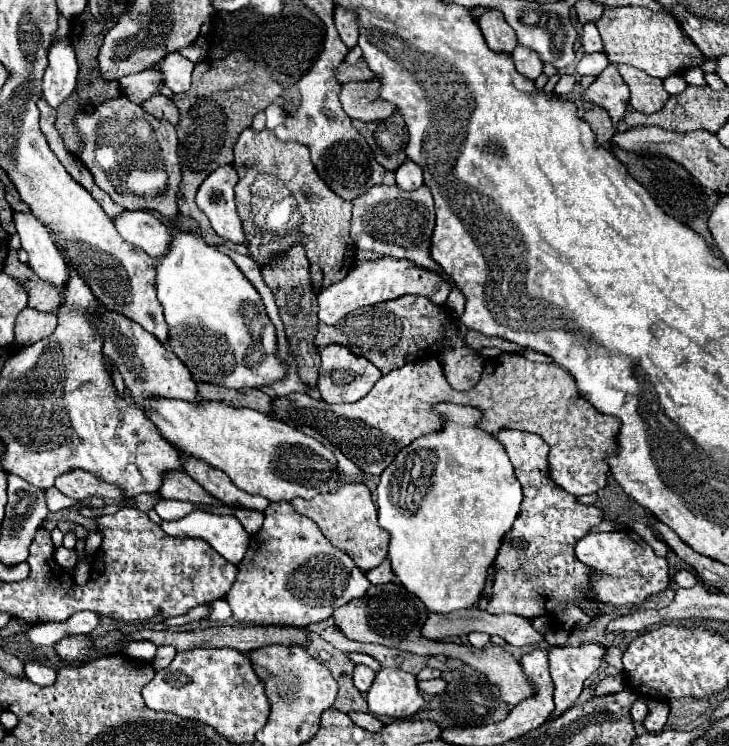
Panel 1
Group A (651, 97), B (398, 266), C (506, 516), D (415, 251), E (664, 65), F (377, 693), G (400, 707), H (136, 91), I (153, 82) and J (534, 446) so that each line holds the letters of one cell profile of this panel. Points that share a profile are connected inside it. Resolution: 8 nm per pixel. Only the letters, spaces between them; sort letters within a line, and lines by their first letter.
A
B
C
D
E
F G
H I
J

